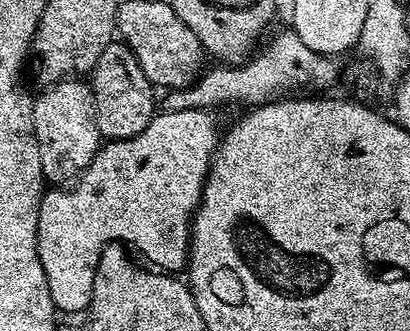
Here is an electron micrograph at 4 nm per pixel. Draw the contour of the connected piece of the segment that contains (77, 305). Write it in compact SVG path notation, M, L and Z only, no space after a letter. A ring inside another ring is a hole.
M187 109L186 111L160 111L153 116L146 129L134 135L132 138L120 140L105 140L100 150L94 155L90 167L71 187L52 187L45 192L40 199L40 210L38 211L38 255L42 263L42 271L46 271L46 283L50 287L50 299L54 299L57 310L64 313L80 313L92 304L92 288L94 287L94 275L98 267L98 259L102 259L102 251L107 245L123 243L133 250L144 249L143 260L151 263L157 270L169 275L176 275L187 266L188 247L192 235L192 219L196 206L200 204L200 196L204 194L204 183L208 180L208 170L212 168L212 157L216 154L216 146L220 144L222 136L222 125L216 122L217 114L211 109Z

